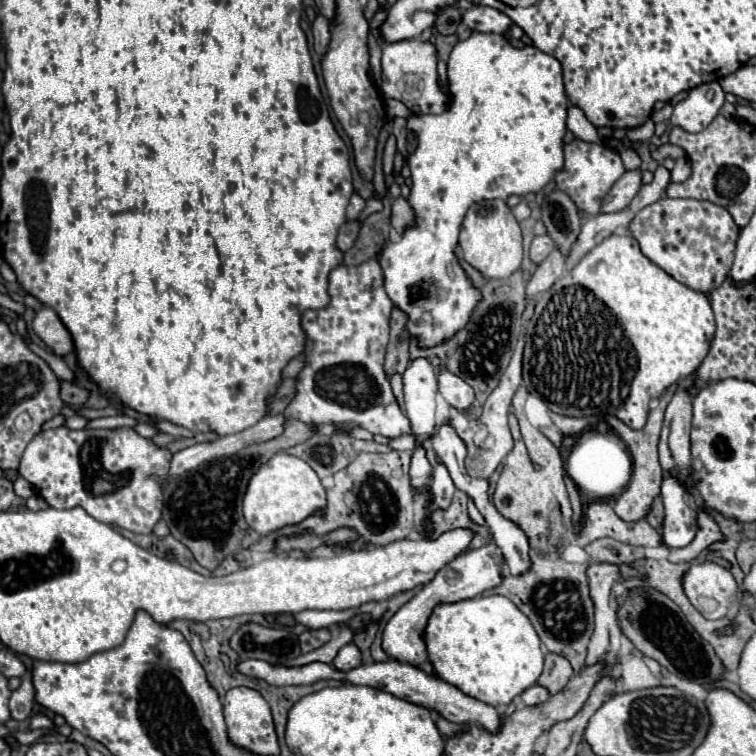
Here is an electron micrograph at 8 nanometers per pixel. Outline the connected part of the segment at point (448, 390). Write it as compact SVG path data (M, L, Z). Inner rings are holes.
M441 366L439 370L439 394L457 410L469 408L475 400L473 396L473 388L459 376L455 376L453 372L449 372L445 366Z

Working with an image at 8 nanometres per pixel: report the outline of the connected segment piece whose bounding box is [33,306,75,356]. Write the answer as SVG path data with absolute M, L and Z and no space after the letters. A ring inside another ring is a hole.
M43 306L35 314L33 330L57 356L65 356L65 354L73 352L73 348L75 348L69 330L65 328L65 324L57 316L57 312L53 308L49 308L49 306Z

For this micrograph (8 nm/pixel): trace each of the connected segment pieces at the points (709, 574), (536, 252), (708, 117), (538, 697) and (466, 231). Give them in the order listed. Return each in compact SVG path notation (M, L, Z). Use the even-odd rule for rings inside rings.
M697 562L683 576L683 588L691 604L707 618L719 620L739 606L741 590L733 574L713 562Z
M535 236L531 242L531 260L535 264L541 264L541 260L545 260L545 256L549 256L549 252L553 250L553 238L551 236Z
M707 82L693 88L685 100L675 104L671 124L687 132L701 132L719 112L725 102L725 92L719 82Z
M533 684L533 686L529 686L529 688L521 694L521 698L523 698L525 706L537 706L537 704L549 700L549 690L543 688L543 686L539 686L539 684Z
M503 200L477 202L467 210L463 218L459 232L459 248L463 252L465 262L477 268L485 278L509 278L521 266L523 258L519 222Z

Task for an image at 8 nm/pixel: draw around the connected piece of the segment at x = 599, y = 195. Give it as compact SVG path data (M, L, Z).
M575 138L571 144L565 146L565 168L555 176L555 184L559 190L563 190L579 210L593 216L599 214L601 202L609 188L625 174L625 166L619 158L619 154L603 144L587 144L579 138Z

